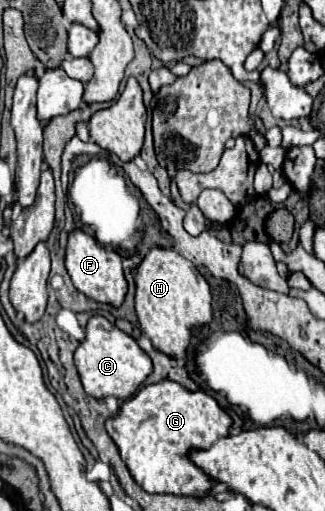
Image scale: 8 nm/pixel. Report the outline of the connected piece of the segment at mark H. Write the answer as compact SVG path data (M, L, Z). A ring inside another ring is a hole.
M151 249L141 261L135 277L135 311L141 333L151 339L153 347L173 359L187 359L187 347L193 331L207 327L213 319L211 291L197 267L173 249Z

